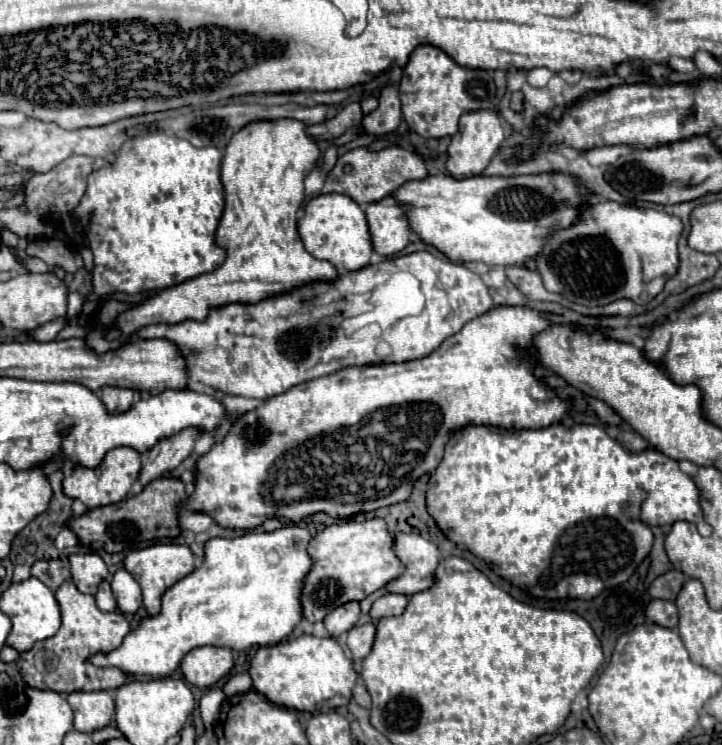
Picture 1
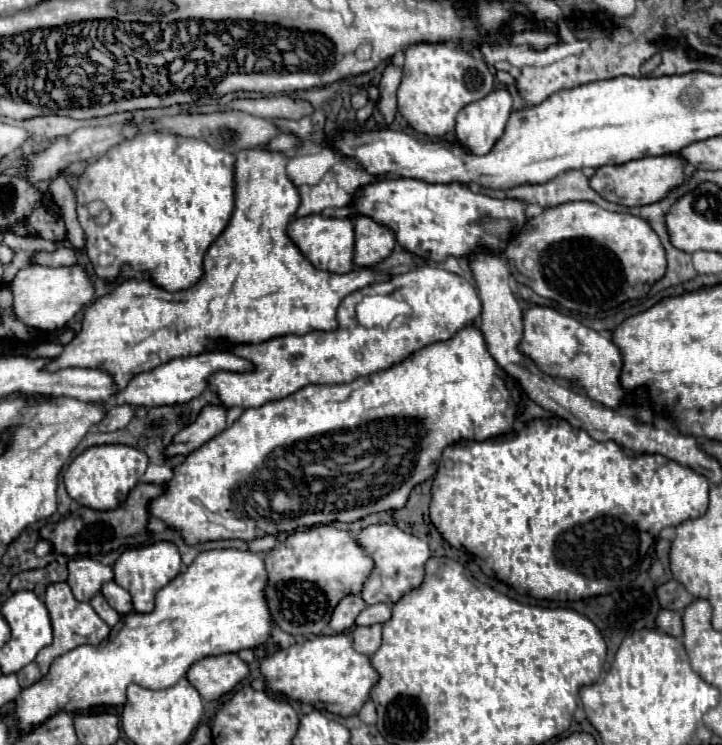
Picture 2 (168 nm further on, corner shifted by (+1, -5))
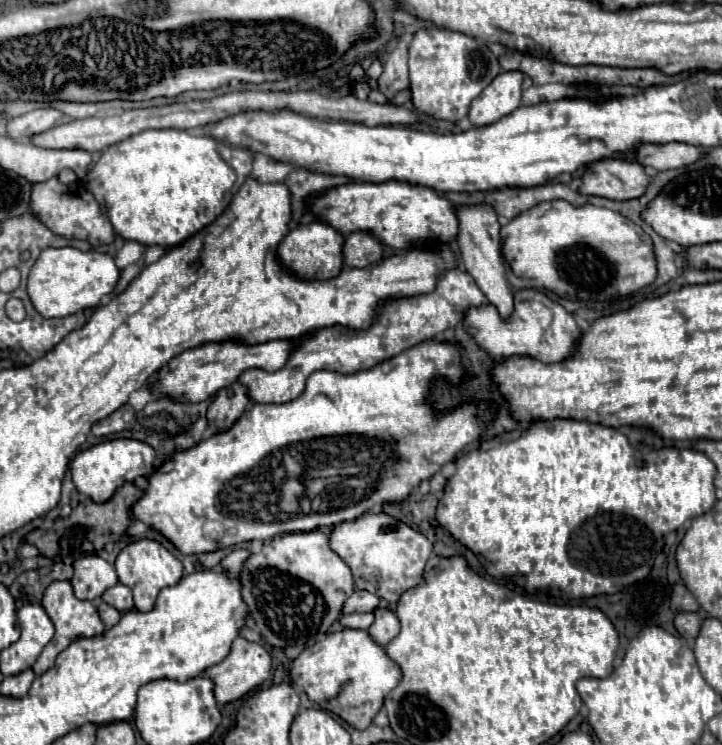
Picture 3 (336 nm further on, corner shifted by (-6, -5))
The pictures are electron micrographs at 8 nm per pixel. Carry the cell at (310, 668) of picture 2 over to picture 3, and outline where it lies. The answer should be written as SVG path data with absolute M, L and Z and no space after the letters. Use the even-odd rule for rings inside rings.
M344 629L328 633L328 637L314 643L314 647L306 647L292 661L288 675L292 683L304 689L310 701L336 713L346 723L364 725L366 729L380 711L384 697L400 683L402 671L366 631Z

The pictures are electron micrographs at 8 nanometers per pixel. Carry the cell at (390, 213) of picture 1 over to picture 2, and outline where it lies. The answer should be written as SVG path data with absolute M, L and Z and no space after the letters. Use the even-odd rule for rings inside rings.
M359 217L353 221L355 251L353 263L359 267L371 267L383 261L395 247L395 235L389 227L375 223L371 217Z

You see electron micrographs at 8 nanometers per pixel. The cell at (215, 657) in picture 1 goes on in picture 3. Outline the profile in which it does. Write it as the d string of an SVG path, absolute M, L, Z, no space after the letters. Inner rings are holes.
M238 637L232 643L230 655L224 661L220 661L218 665L208 667L204 671L204 675L214 683L214 697L218 701L218 705L224 705L224 703L230 703L230 701L236 701L236 699L244 697L254 687L262 685L270 675L270 663L272 663L272 659L270 659L270 653L266 651L264 645L250 643L244 637Z

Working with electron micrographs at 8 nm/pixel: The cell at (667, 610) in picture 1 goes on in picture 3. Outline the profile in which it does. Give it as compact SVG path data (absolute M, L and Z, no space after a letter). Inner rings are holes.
M676 613L674 617L674 627L684 639L694 639L700 631L700 623L702 623L700 613Z

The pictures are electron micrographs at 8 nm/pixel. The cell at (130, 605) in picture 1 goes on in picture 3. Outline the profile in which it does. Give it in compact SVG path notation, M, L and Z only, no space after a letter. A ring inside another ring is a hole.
M122 583L106 589L104 595L102 595L102 599L104 599L108 605L112 605L114 609L118 609L120 613L126 613L126 611L132 611L132 609L134 609L132 591L130 591L126 585L122 585Z

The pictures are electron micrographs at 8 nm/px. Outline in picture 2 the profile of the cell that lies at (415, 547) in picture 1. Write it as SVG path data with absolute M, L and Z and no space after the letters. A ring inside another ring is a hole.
M379 523L379 525L369 525L361 529L355 535L355 541L373 559L373 571L365 579L363 591L361 591L361 597L367 605L373 605L379 601L393 605L405 593L421 585L423 573L425 573L425 561L431 557L431 553L429 553L429 545L419 537L401 531L397 525Z

